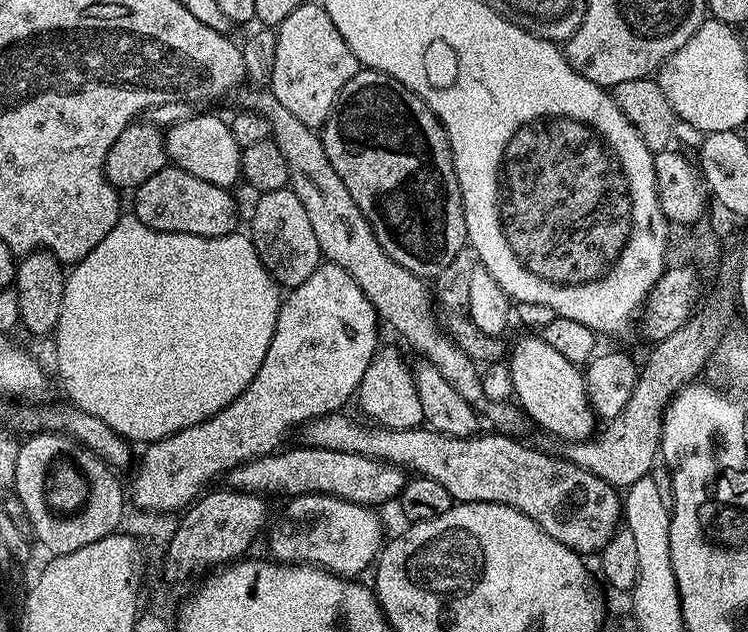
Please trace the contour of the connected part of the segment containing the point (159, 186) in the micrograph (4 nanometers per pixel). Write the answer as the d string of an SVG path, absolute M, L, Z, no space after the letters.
M165 166L154 174L154 178L146 178L140 188L135 189L136 208L134 214L146 226L159 232L177 232L178 234L194 234L206 238L229 236L237 231L240 216L236 213L236 200L233 193L222 186L214 186L214 182L202 182L202 178L194 178L186 170L175 166Z

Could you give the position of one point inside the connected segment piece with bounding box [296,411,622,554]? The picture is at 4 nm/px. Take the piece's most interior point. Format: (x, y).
(575, 507)

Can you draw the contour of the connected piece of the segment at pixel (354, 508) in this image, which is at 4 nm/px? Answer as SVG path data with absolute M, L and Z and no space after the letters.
M311 492L305 496L293 496L287 501L280 521L272 528L268 536L268 548L271 559L282 564L315 564L317 568L325 568L335 576L349 578L359 577L375 565L382 545L385 543L384 524L375 507L367 504L355 504L337 496L327 496Z

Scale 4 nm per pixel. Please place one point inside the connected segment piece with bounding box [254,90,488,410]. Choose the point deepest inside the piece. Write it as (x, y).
(345, 237)

